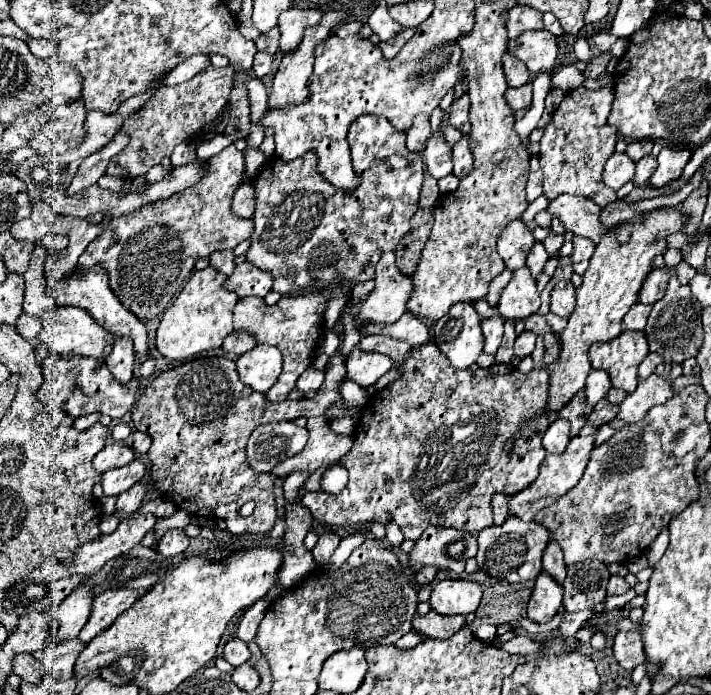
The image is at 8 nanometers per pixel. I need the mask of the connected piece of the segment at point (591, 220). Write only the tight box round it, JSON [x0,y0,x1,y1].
[548,194,608,244]

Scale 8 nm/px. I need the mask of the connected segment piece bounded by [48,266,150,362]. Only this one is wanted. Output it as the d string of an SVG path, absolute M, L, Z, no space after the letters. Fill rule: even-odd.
M94 266L86 276L72 274L68 278L62 278L60 282L50 280L48 282L48 294L56 300L56 306L78 306L78 308L84 308L110 334L122 336L122 338L130 338L134 342L134 354L136 354L138 362L144 362L144 360L150 358L148 334L146 334L144 322L138 320L130 310L126 310L120 304L120 300L114 296L114 292L108 286L108 276L106 276L106 270L102 266Z

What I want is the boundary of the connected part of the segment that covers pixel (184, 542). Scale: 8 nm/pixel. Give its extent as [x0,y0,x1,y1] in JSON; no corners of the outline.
[158,528,188,556]

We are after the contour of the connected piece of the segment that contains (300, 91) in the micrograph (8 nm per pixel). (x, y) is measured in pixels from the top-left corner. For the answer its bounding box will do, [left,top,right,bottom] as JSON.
[268,10,348,112]

